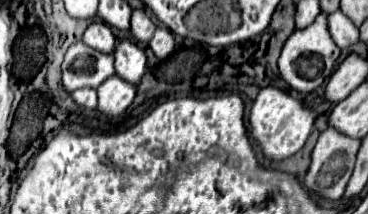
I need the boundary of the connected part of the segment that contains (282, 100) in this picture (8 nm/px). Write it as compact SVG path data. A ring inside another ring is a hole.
M266 86L266 88L260 88L260 92L252 104L250 136L260 142L262 150L268 158L274 158L274 160L288 158L304 146L318 116L320 116L318 110L308 108L302 100L294 98L286 90L280 90L276 86Z

